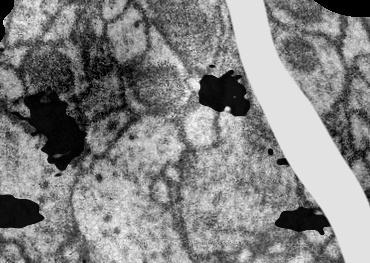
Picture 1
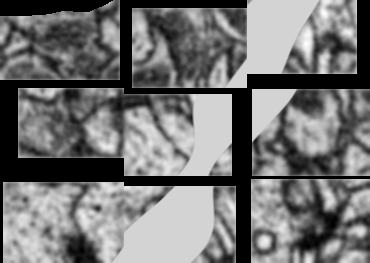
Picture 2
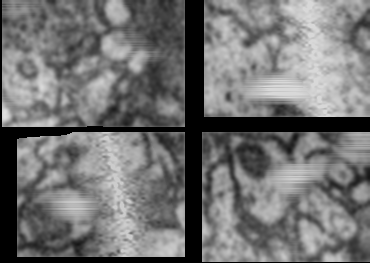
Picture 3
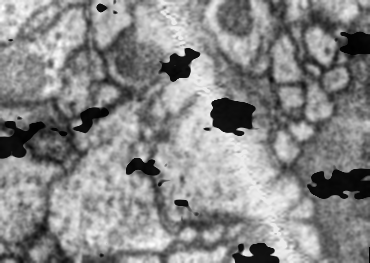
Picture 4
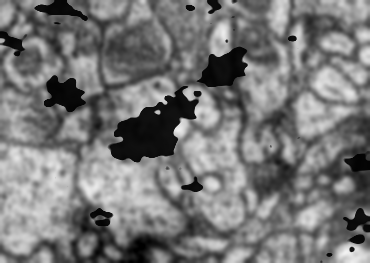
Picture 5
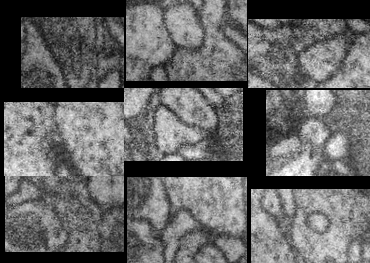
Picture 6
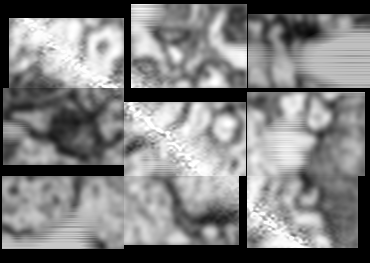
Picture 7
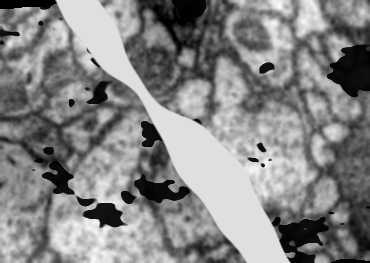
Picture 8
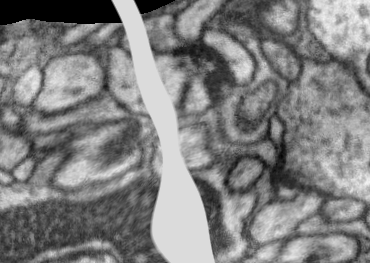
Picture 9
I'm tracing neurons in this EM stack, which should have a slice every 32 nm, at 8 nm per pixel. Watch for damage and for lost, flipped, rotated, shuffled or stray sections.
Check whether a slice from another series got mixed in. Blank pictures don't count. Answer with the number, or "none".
9

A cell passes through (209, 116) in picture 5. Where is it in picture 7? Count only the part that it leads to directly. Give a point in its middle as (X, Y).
(169, 114)

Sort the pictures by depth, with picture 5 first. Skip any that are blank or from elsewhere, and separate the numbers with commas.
5, 2, 6, 3, 1, 8, 4, 7

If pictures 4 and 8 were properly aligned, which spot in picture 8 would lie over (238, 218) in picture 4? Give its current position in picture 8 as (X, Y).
(271, 209)

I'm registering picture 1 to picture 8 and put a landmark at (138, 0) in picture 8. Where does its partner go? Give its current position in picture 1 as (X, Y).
(145, 22)

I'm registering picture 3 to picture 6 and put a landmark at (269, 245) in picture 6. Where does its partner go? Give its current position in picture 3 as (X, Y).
(364, 85)

